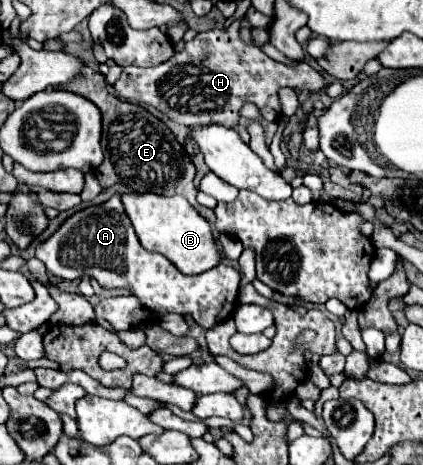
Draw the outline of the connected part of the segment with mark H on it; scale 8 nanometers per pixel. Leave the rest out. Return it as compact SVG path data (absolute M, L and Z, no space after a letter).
M233 21L231 27L197 33L197 37L187 41L181 51L177 51L171 59L157 67L123 67L123 73L113 87L123 101L153 105L169 119L187 127L207 123L237 127L239 111L245 103L255 103L261 109L265 121L277 121L281 117L279 91L283 87L289 87L293 91L317 93L327 87L327 81L323 73L313 69L307 61L299 61L295 65L279 63L269 59L257 47L245 45L239 39L239 27L235 27Z

